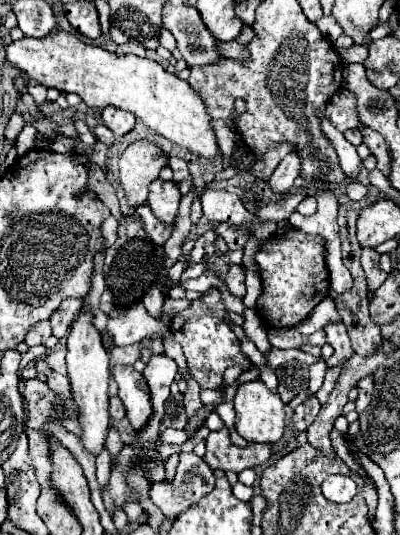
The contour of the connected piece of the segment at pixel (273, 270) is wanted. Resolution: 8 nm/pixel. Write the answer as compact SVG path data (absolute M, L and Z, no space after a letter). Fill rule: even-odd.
M292 230L282 236L274 236L262 244L256 254L262 276L262 298L258 300L258 316L266 328L288 328L300 324L316 304L328 296L328 270L324 262L324 240Z

